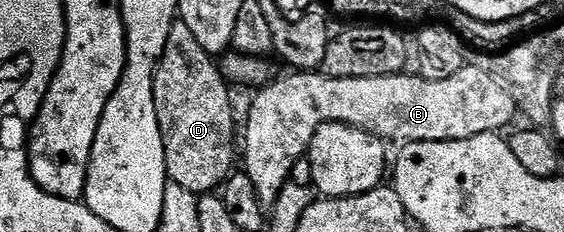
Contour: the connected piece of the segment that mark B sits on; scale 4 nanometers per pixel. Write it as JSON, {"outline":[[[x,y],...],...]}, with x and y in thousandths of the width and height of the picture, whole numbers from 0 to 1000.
{"outline":[[[824,284],[812,315],[805,315],[805,332],[791,332],[789,341],[755,341],[743,315],[732,315],[732,323],[723,323],[725,315],[707,315],[645,332],[599,332],[598,341],[589,341],[585,328],[562,315],[553,297],[532,297],[518,319],[525,323],[498,319],[495,332],[484,341],[475,371],[459,379],[459,388],[449,405],[454,414],[447,427],[447,466],[440,478],[440,517],[436,517],[434,530],[431,517],[429,530],[429,737],[431,750],[443,763],[443,780],[450,780],[450,815],[457,832],[463,884],[472,901],[479,901],[493,866],[493,841],[500,832],[500,815],[516,776],[518,716],[530,681],[544,672],[550,608],[571,530],[617,530],[624,547],[654,565],[658,582],[665,582],[670,599],[683,608],[693,608],[693,599],[697,599],[702,625],[715,625],[720,616],[754,616],[755,608],[770,608],[771,616],[777,608],[812,608],[814,599],[832,599],[842,582],[887,573],[895,560],[892,547],[897,543],[913,496],[918,496],[915,431],[908,422],[908,397],[901,388],[899,371],[888,358],[879,328],[869,319],[867,306],[856,306],[846,289]]]}

